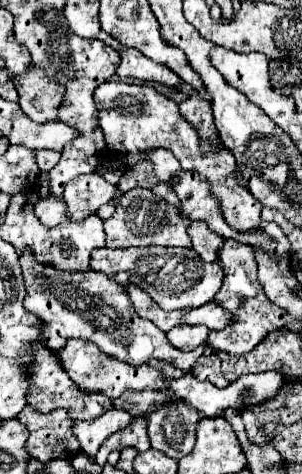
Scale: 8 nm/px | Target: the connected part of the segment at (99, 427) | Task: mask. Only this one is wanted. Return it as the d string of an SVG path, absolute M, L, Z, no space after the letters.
M108 410L106 414L90 420L90 422L74 422L74 434L88 456L96 456L102 442L110 438L114 432L130 426L132 416L124 410Z

